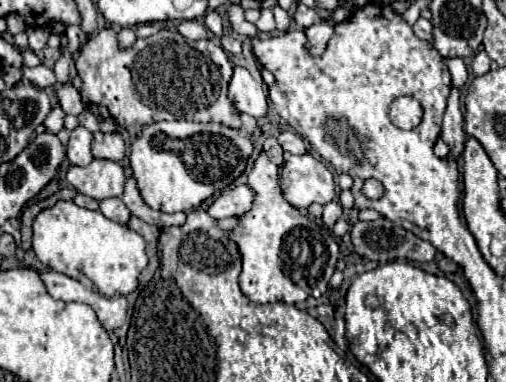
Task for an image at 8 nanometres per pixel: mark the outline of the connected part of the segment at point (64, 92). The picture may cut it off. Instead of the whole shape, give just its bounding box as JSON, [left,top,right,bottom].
[57,82,87,116]

